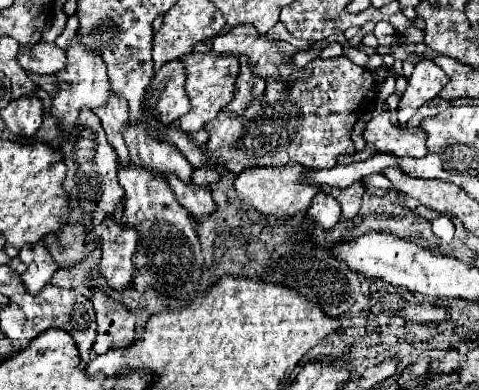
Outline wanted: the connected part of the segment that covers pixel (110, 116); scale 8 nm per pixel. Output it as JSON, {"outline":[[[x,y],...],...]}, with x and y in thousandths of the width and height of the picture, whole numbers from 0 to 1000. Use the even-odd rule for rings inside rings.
{"outline":[[[228,249],[219,274],[207,274],[194,285],[211,315],[215,331],[223,341],[223,362],[228,372],[240,382],[248,418],[253,423],[269,423],[269,392],[265,392],[265,372],[257,362],[257,346],[269,326],[269,300],[265,300],[265,259],[253,259],[248,249]]]}

